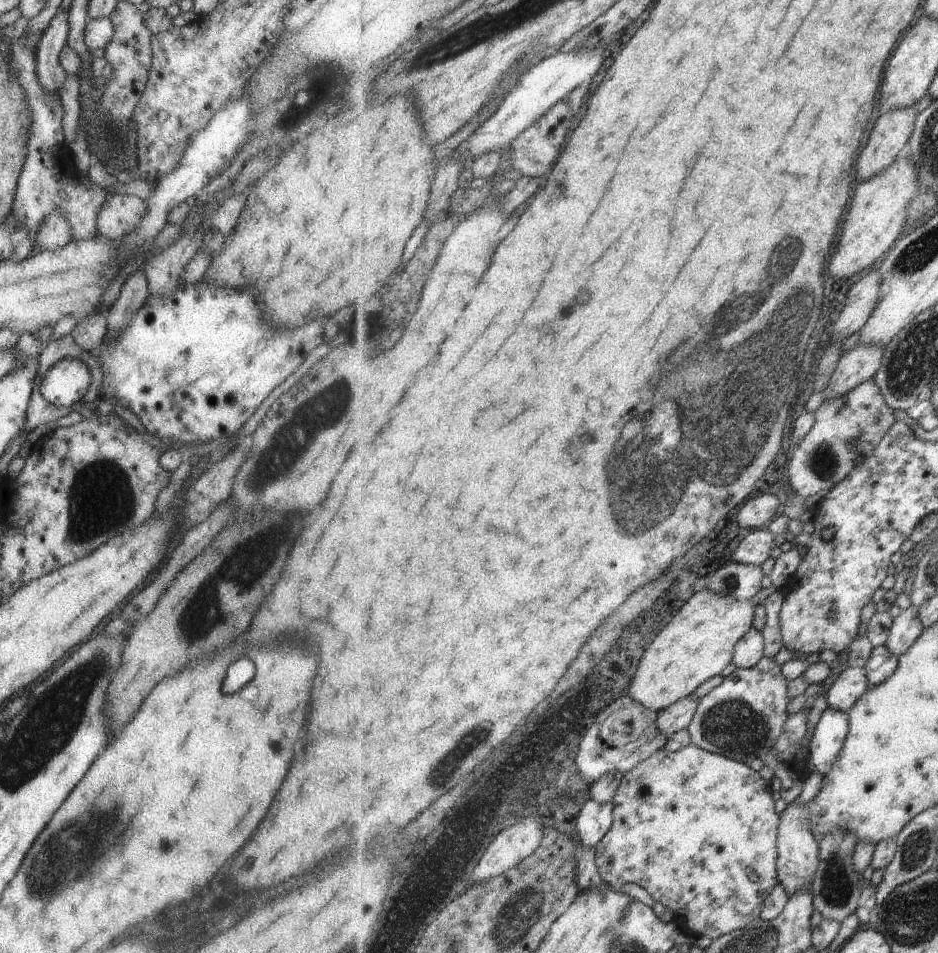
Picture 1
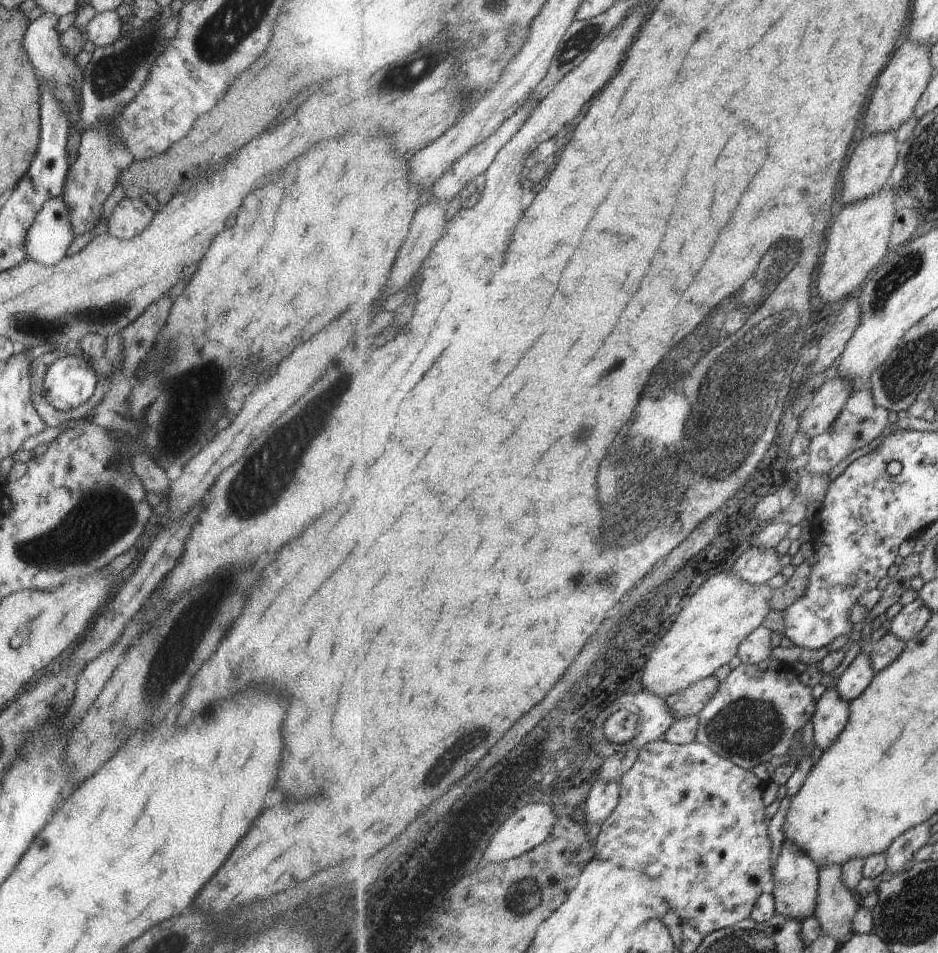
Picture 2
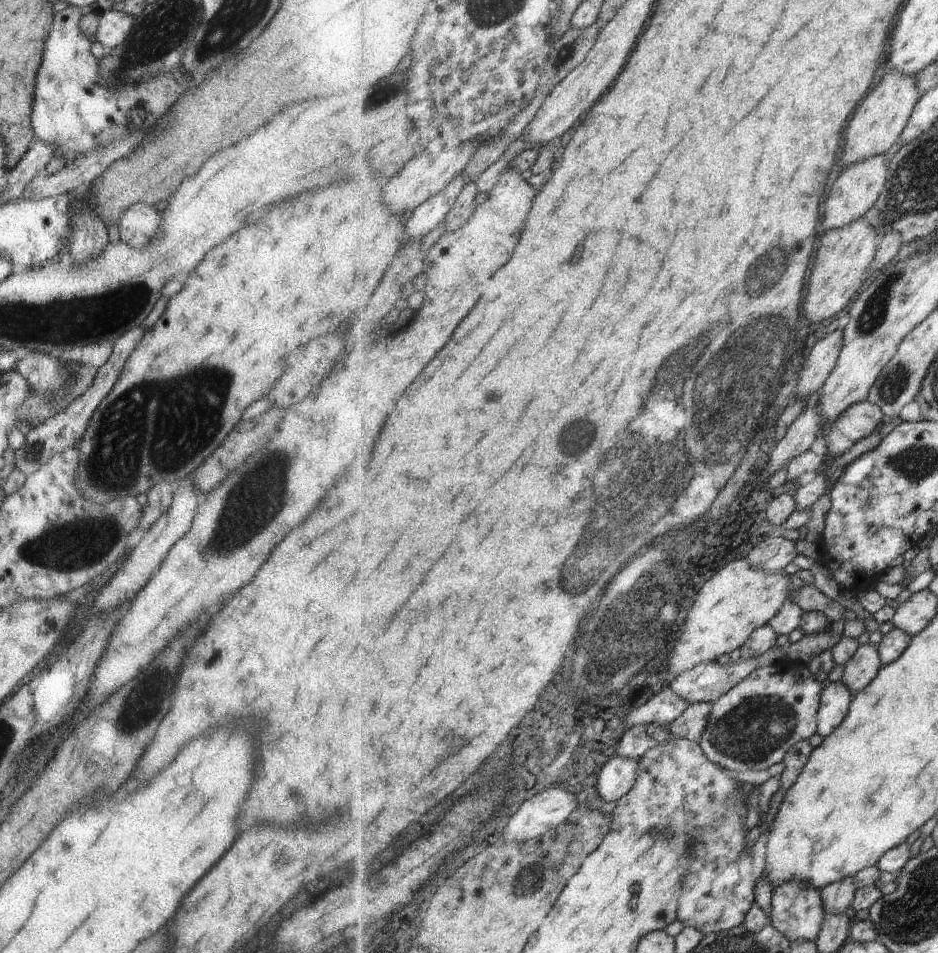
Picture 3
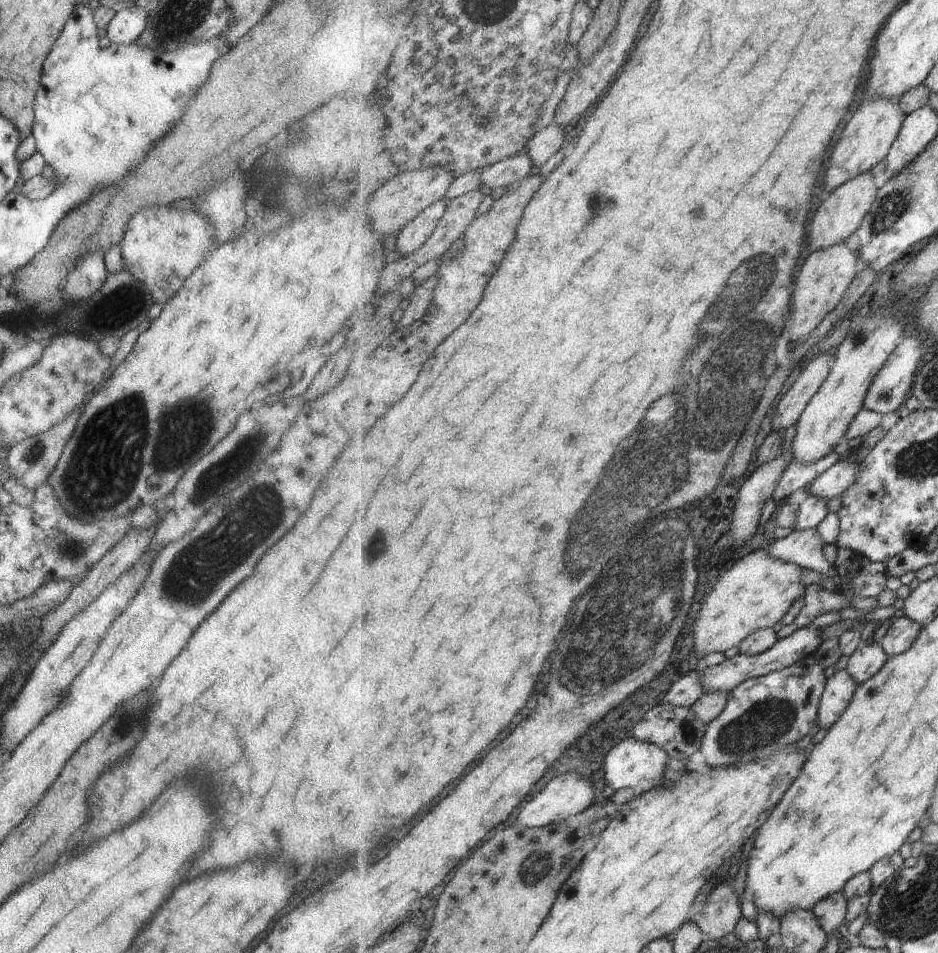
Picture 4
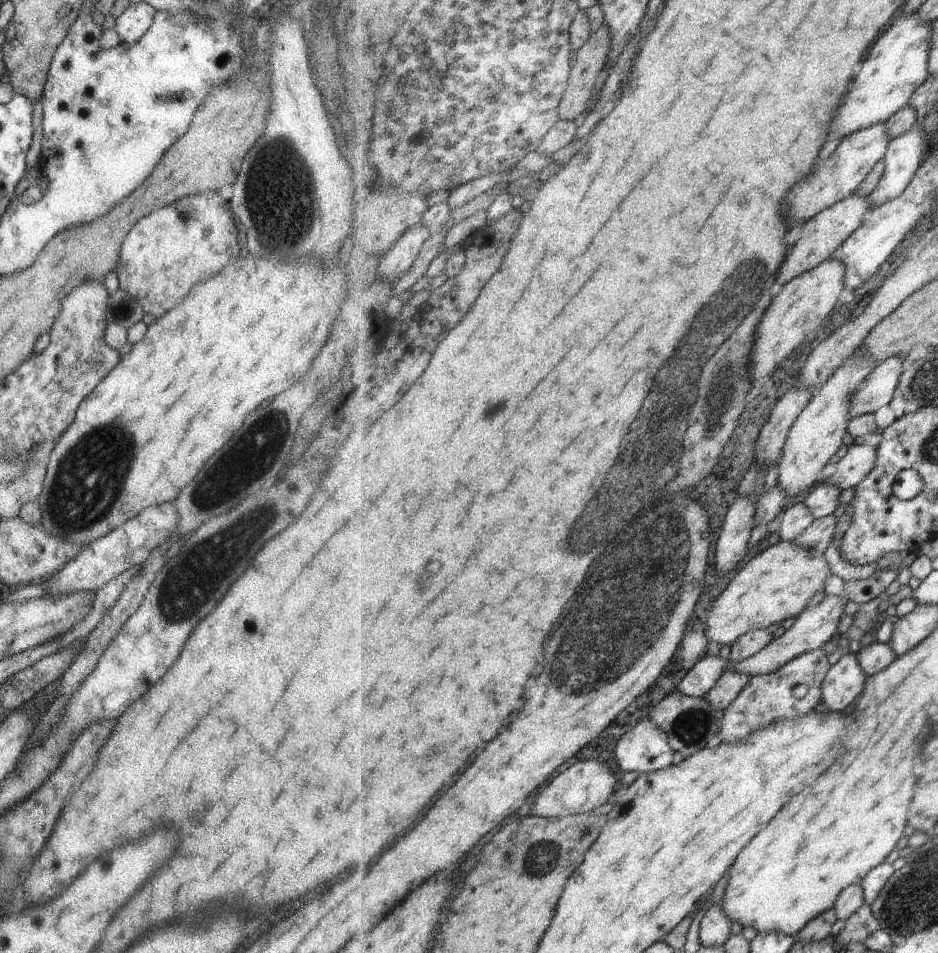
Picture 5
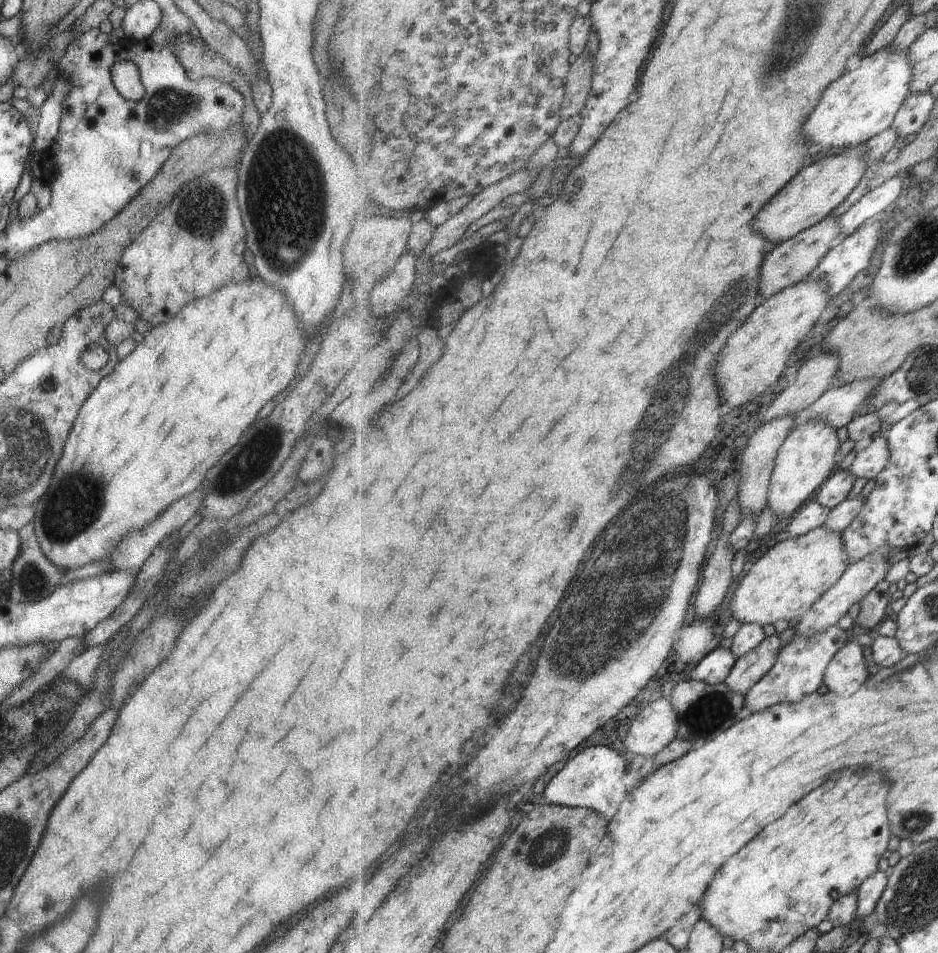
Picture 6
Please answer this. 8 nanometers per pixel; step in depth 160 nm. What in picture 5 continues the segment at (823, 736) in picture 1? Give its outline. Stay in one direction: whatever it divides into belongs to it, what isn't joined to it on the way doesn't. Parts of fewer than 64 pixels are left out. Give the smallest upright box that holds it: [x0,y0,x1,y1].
[822,653,867,712]

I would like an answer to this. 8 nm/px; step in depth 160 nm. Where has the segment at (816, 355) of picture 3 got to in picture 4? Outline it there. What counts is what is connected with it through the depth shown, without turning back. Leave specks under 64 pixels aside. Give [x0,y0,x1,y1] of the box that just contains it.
[771,347,837,432]

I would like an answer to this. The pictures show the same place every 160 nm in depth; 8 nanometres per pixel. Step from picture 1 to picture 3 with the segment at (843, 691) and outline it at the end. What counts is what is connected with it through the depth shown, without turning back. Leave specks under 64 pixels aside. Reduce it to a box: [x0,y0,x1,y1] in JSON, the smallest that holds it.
[841,645,882,694]

